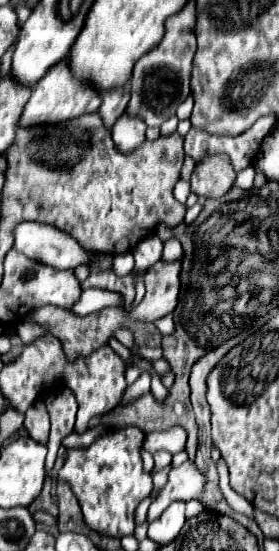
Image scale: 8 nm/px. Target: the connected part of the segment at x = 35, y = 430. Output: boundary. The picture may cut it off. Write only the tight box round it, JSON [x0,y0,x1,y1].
[25,399,49,443]

